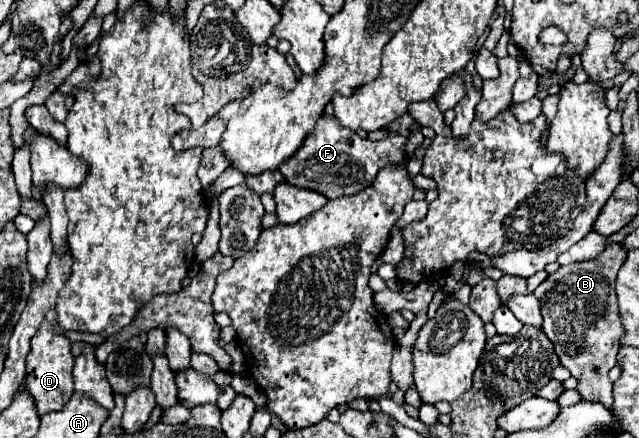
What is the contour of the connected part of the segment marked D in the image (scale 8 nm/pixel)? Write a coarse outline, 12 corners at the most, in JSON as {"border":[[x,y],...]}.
{"border":[[49,309],[31,341],[25,385],[37,413],[73,395],[71,341]]}

